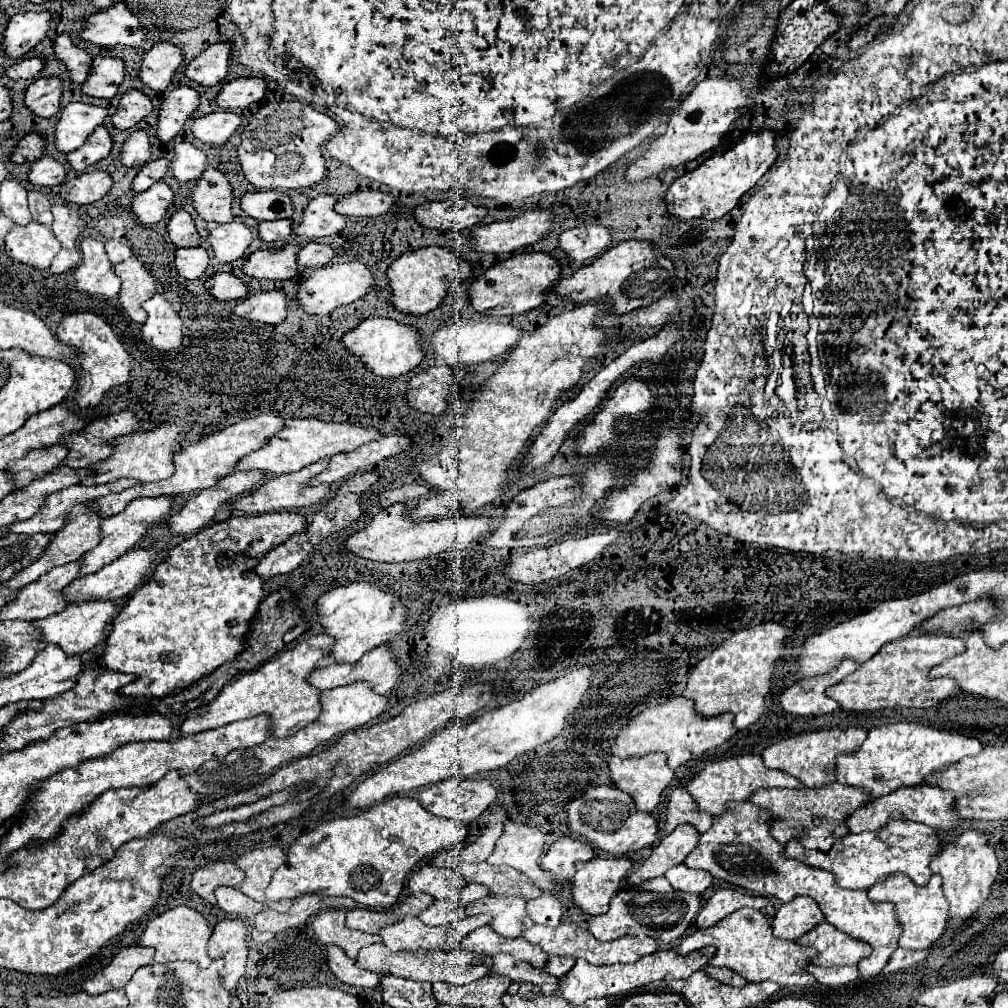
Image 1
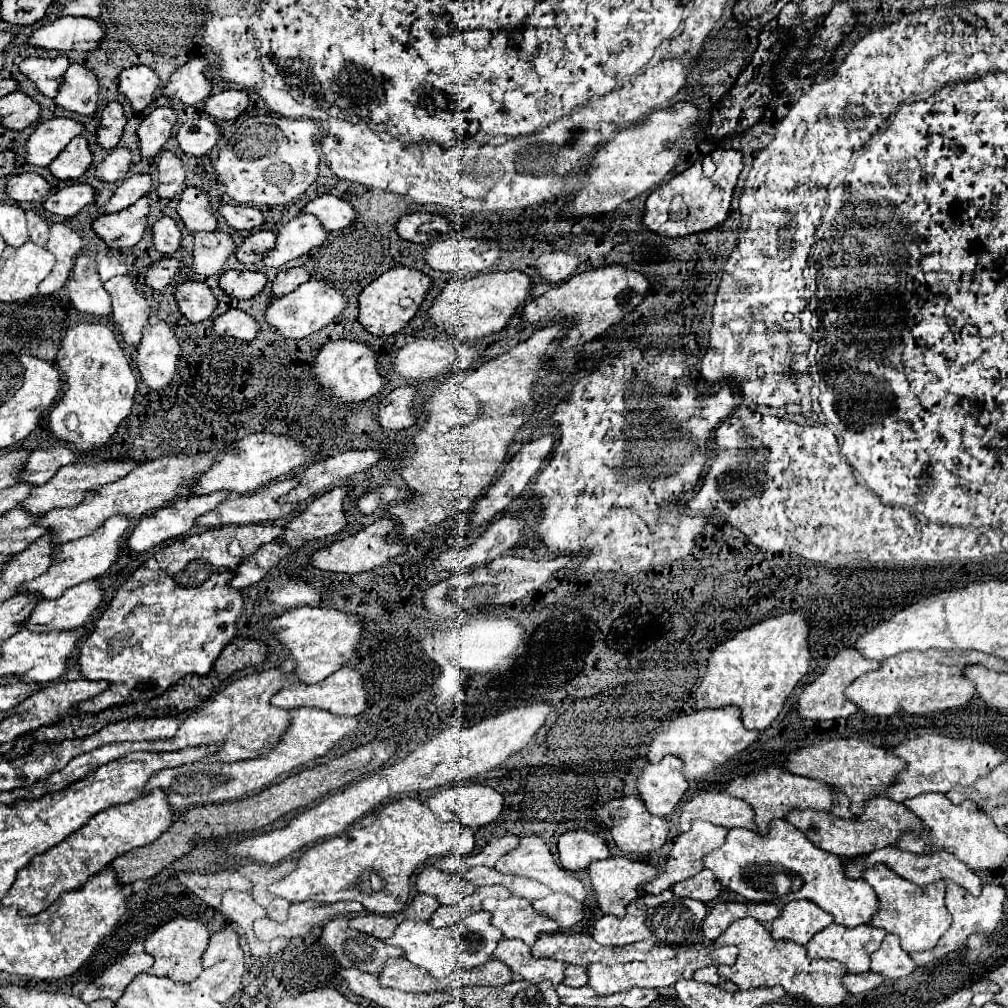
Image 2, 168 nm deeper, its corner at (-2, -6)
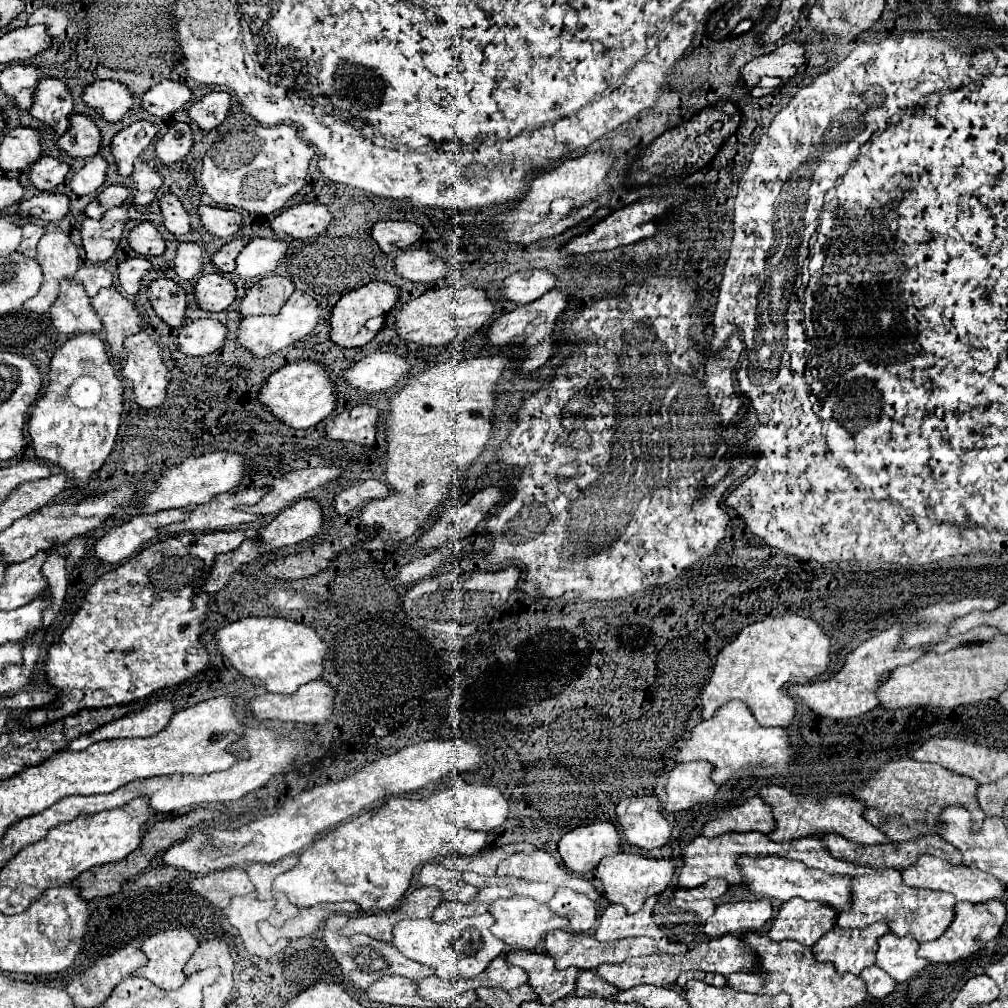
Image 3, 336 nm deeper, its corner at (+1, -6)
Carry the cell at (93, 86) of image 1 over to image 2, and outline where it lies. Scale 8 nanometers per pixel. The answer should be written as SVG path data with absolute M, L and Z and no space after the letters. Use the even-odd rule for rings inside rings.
M74 62L66 70L64 84L54 102L66 110L92 116L98 110L100 82L92 70Z

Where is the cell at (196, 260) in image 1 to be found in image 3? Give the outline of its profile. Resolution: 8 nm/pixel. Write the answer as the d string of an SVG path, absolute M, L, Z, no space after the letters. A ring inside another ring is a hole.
M127 258L117 264L117 278L121 288L127 294L137 294L139 292L139 282L141 278L151 270L151 262L145 258Z

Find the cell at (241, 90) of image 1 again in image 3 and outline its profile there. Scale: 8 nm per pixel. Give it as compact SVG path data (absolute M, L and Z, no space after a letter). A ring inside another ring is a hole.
M209 92L199 102L191 104L187 108L187 114L201 130L211 130L225 120L229 106L231 96L227 92Z

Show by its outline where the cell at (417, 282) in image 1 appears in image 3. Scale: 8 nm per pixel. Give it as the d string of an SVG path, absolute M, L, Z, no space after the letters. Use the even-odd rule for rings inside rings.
M371 282L357 290L351 290L349 294L341 296L341 300L333 306L329 314L329 340L343 348L361 348L369 340L373 340L375 332L365 328L365 322L371 318L385 318L385 314L393 308L393 304L399 298L399 288L385 284L385 282Z

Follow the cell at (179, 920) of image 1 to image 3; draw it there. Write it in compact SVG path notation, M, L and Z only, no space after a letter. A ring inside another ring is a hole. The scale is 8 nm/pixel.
M185 928L161 930L141 944L141 952L149 962L137 968L135 976L151 980L163 990L175 990L185 982L183 966L197 946L195 936Z

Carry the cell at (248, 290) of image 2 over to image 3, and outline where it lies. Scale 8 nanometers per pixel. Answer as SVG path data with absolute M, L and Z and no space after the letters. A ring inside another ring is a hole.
M205 274L195 282L193 294L201 310L221 312L235 300L235 284L221 274Z

